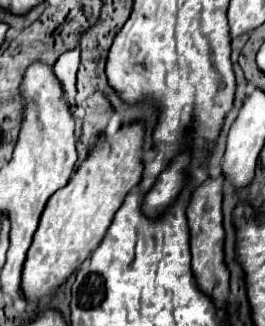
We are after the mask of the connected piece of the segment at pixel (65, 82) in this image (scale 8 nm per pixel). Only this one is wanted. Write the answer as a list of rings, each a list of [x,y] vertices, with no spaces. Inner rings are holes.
[[[79,48],[61,54],[55,68],[53,68],[53,72],[59,78],[59,84],[65,92],[65,100],[69,100],[69,112],[71,112],[73,118],[77,116],[77,102],[75,102],[75,96],[77,96],[77,86],[75,86],[77,84],[77,68],[79,68]]]

